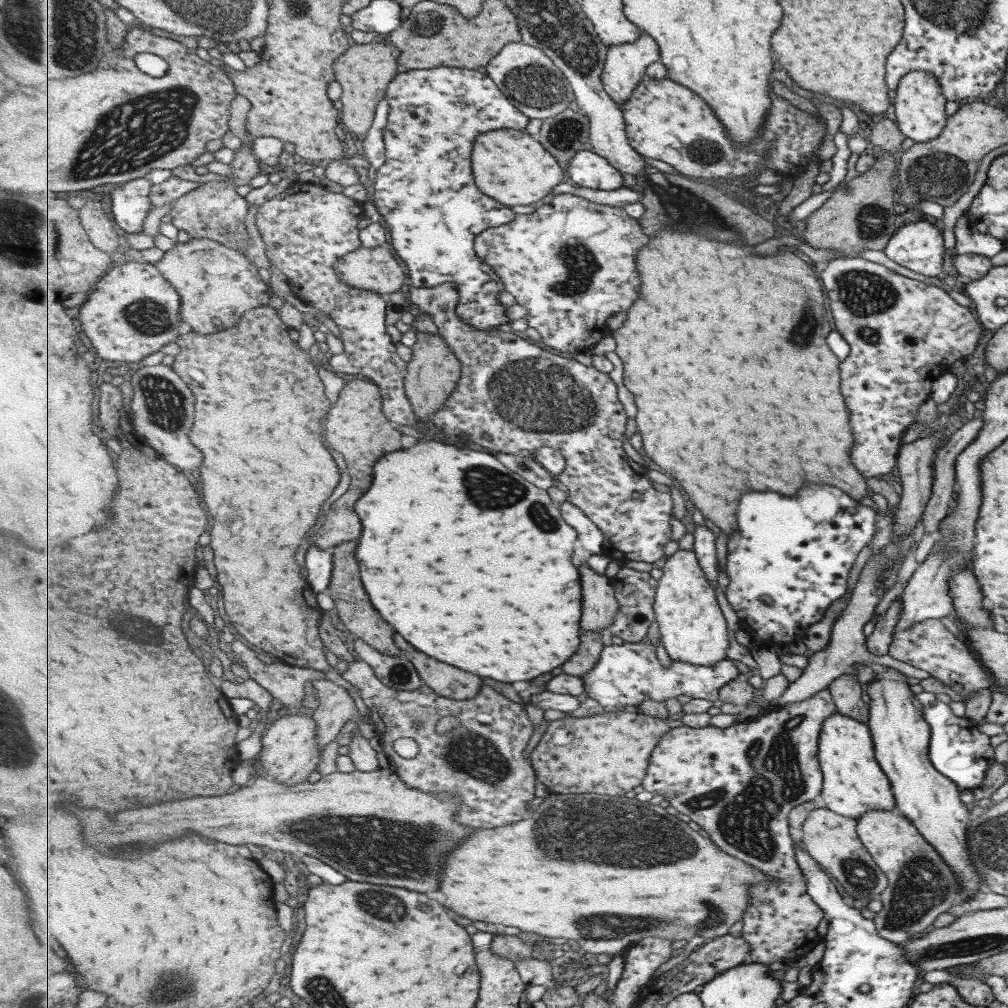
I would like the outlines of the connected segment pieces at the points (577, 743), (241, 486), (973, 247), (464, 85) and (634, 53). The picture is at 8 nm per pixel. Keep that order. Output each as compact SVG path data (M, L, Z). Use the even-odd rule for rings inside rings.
M608 710L606 713L588 718L574 717L571 721L560 719L551 722L545 736L533 750L531 758L538 771L539 780L552 793L584 794L584 792L608 796L626 796L638 788L653 763L653 754L662 742L665 734L672 730L666 719L650 716L639 710ZM558 728L574 728L572 744L556 745L552 740ZM656 732L656 736L654 736Z
M271 305L254 309L247 312L241 323L234 328L216 333L202 334L191 329L186 330L180 337L181 352L176 356L177 360L173 365L174 369L181 373L181 376L190 388L194 388L196 396L198 396L198 420L196 420L196 428L194 428L194 444L198 444L202 448L202 452L206 454L206 464L202 466L202 474L204 474L204 496L206 496L206 504L210 506L210 512L214 516L214 548L216 548L216 564L218 564L218 582L223 588L226 596L225 609L230 612L229 619L236 626L238 633L242 638L258 651L265 655L274 655L283 660L290 666L315 669L329 675L334 675L338 686L348 688L350 694L356 700L356 706L360 710L360 714L367 720L367 723L374 724L371 718L371 710L366 705L362 695L357 693L357 688L345 677L345 675L335 674L334 669L330 666L328 654L326 654L326 644L322 642L322 630L320 624L324 620L324 608L318 602L318 594L314 592L314 588L308 584L308 580L302 576L302 566L298 564L298 552L300 546L304 544L308 532L316 526L316 520L320 516L322 506L332 498L332 494L336 492L336 488L342 482L342 472L338 462L334 460L332 452L326 448L324 440L322 440L322 420L324 416L330 412L330 408L334 408L334 402L329 398L327 393L327 384L322 378L320 364L313 360L309 351L304 351L300 348L300 344L290 336L290 329L286 322L278 315L278 310L272 308Z
M968 215L958 218L953 230L956 238L956 255L980 254L980 256L992 258L1006 248L1004 242L994 236L980 234L978 229L969 224Z
M446 65L400 73L390 84L387 98L392 106L385 130L388 158L386 164L373 173L375 203L391 229L393 246L409 266L413 286L434 288L454 282L462 292L458 314L466 324L484 332L498 331L504 324L512 325L508 306L502 304L506 283L500 273L478 255L476 246L477 238L483 232L512 223L518 214L510 205L496 200L478 187L472 156L478 137L506 128L526 131L531 116L522 112L513 98L506 96L501 85L488 72Z
M643 32L638 43L609 48L603 80L605 89L618 104L628 103L644 82L648 66L662 61L661 46L655 39Z

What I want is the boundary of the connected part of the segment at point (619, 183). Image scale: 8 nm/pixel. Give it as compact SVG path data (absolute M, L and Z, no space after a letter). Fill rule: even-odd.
M582 150L568 170L569 181L579 187L597 190L619 190L624 187L624 174L596 151Z

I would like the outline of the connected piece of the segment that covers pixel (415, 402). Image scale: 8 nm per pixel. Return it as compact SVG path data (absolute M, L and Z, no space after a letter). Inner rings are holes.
M418 332L418 339L413 346L413 359L409 362L408 372L406 375L407 396L410 398L414 410L418 412L420 422L424 422L428 434L434 435L436 430L435 415L442 411L457 391L463 375L463 366L460 356L454 354L454 348L444 342L440 334L431 334ZM438 335L438 338L434 338Z

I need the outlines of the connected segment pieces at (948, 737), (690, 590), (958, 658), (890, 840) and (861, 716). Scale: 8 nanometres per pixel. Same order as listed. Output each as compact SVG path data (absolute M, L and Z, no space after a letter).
M932 692L916 694L922 704L924 720L930 724L929 759L934 768L948 777L956 786L964 789L976 789L986 778L986 770L994 764L994 747L990 735L968 725L966 719L954 715L948 704L938 700Z
M679 550L667 559L663 577L659 580L659 589L656 597L657 622L660 626L662 640L670 652L672 660L686 662L699 666L715 666L728 659L730 642L730 629L726 614L716 598L714 584L710 582L710 576L706 574L706 568L695 550Z
M926 618L908 630L895 632L887 654L920 670L926 670L932 678L940 680L950 690L958 692L964 701L974 692L981 691L982 688L990 688L994 683L990 671L986 670L976 657L968 642L946 629L946 623L939 618Z
M896 809L890 810L890 812L872 810L857 821L857 832L860 834L862 844L868 849L888 882L887 888L882 891L879 900L884 908L873 919L878 935L882 936L882 939L890 940L896 944L918 939L930 930L940 914L946 913L962 901L955 873L950 871L948 864L936 852L936 848L921 836L914 824L910 824L910 820L906 820L906 817Z
M849 673L838 676L828 690L833 693L837 712L853 717L854 720L866 722L869 716L869 704L862 700L862 691L857 677Z

